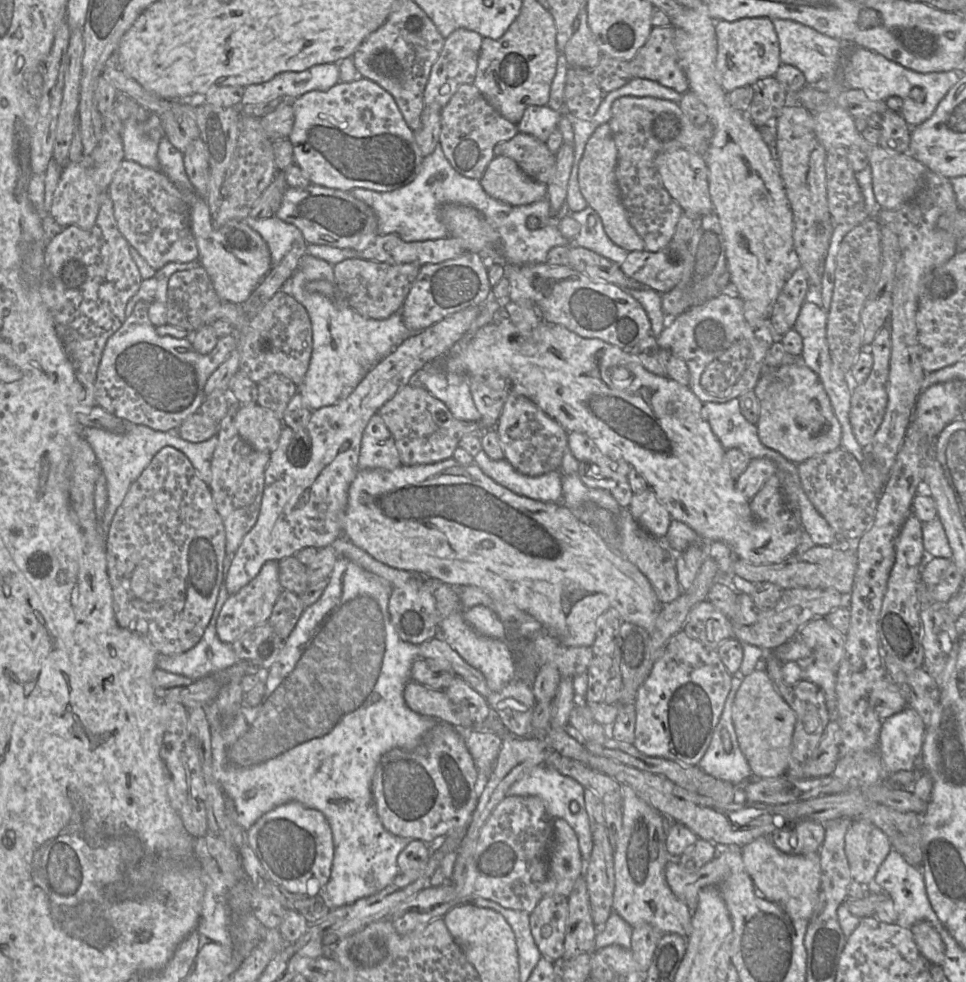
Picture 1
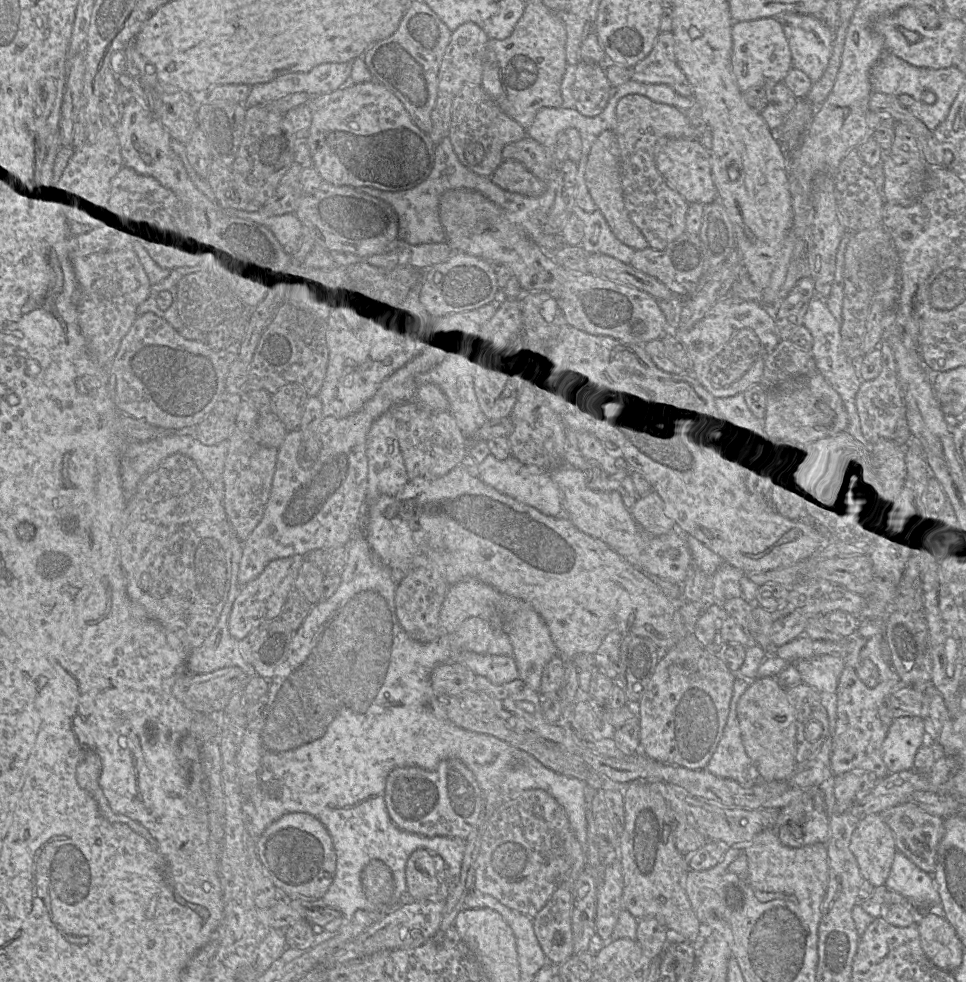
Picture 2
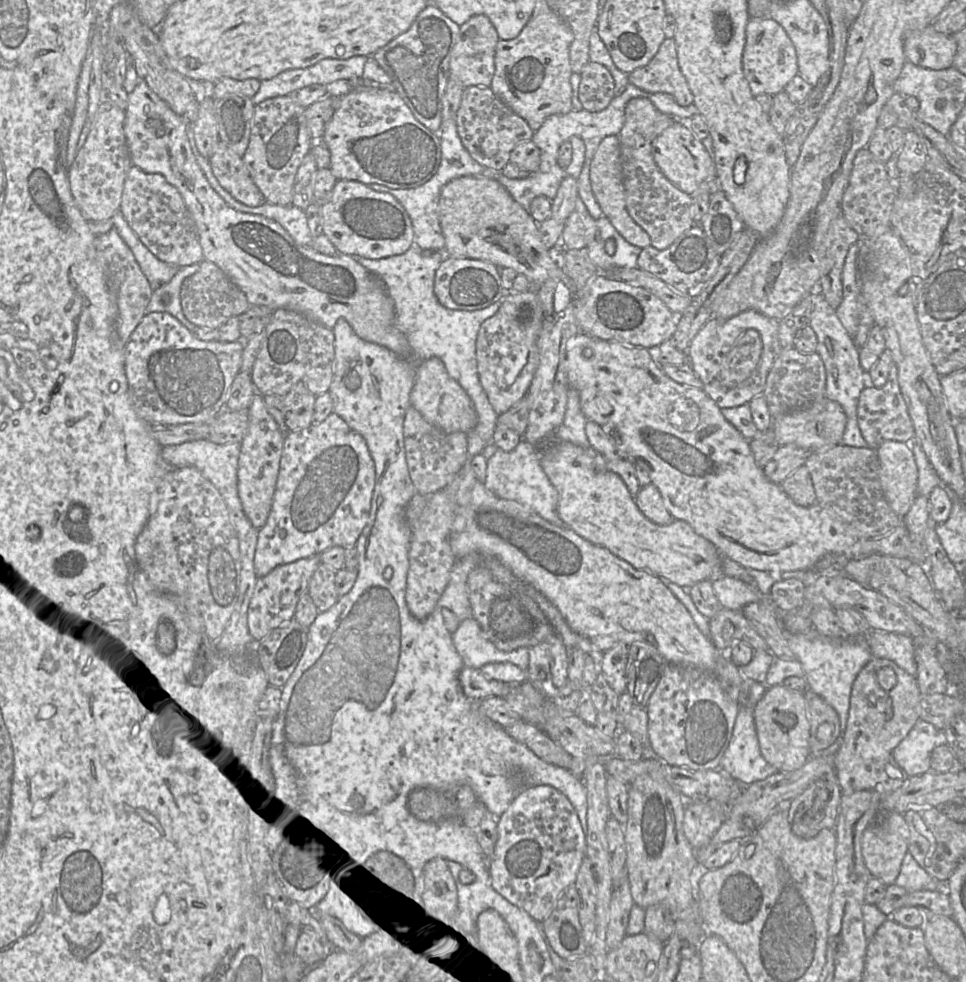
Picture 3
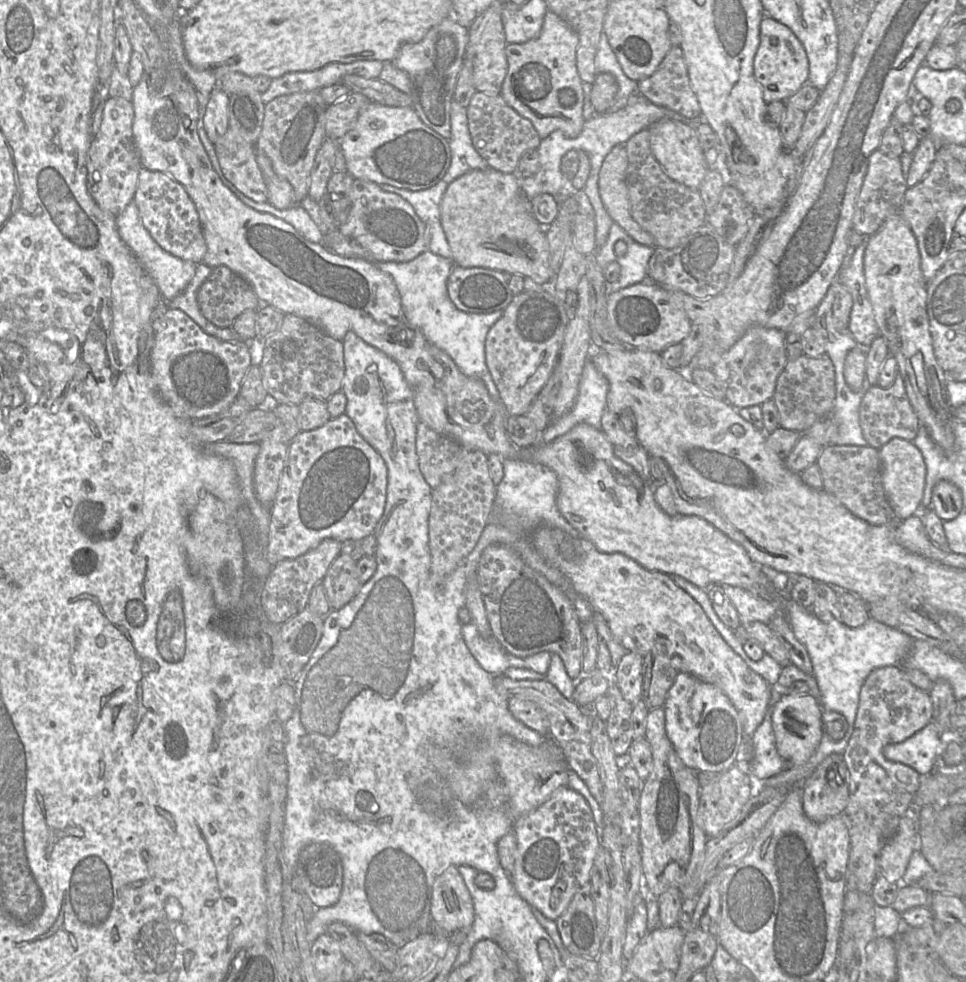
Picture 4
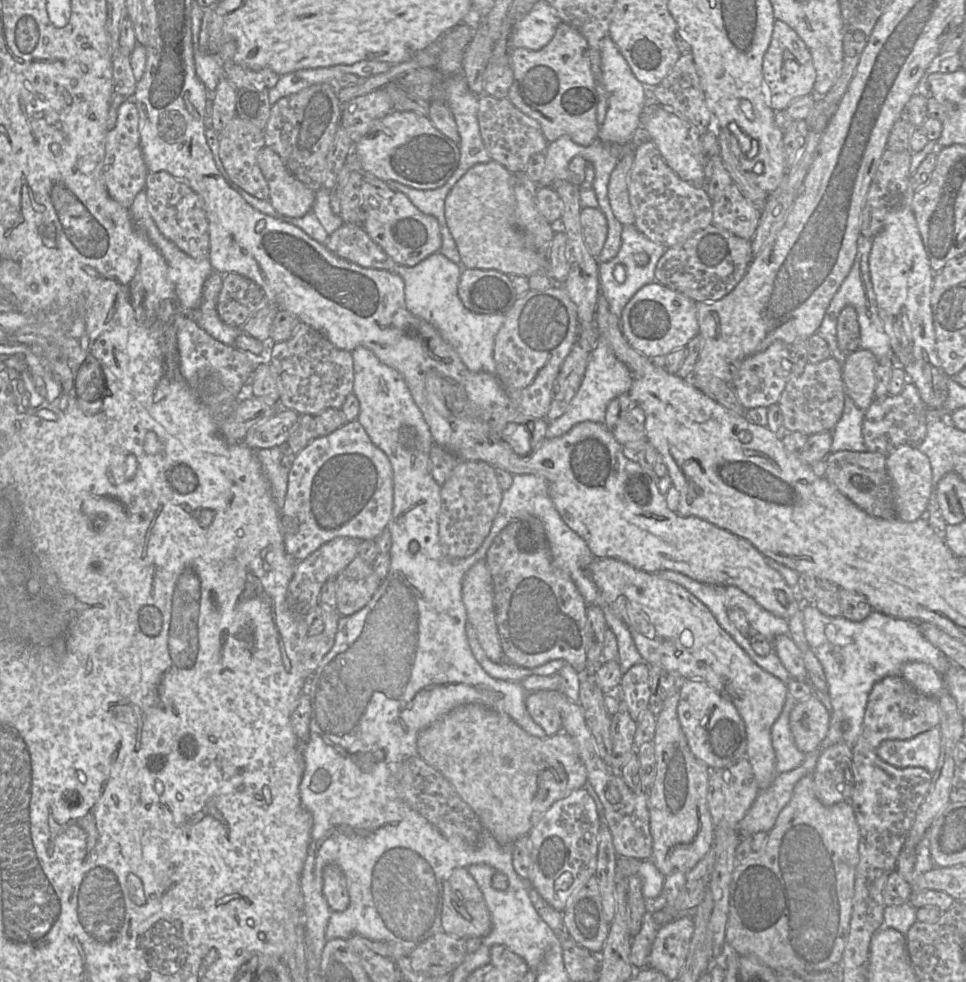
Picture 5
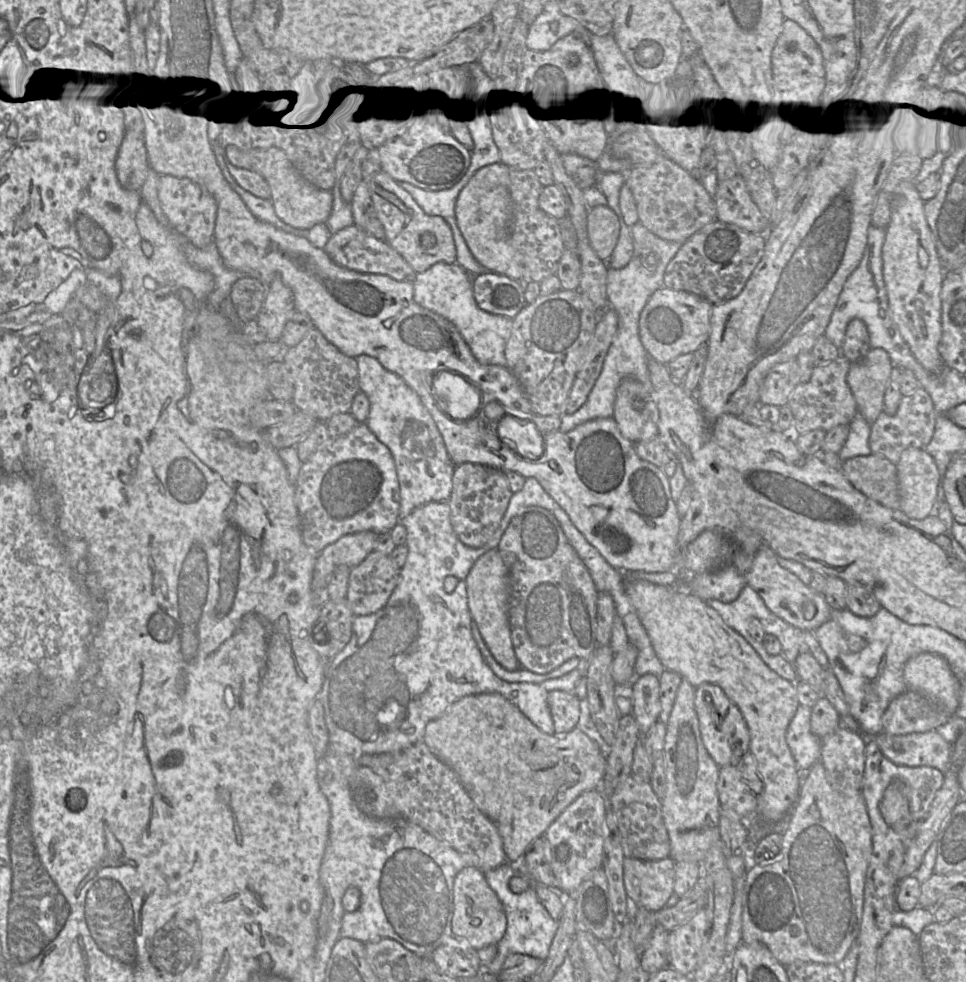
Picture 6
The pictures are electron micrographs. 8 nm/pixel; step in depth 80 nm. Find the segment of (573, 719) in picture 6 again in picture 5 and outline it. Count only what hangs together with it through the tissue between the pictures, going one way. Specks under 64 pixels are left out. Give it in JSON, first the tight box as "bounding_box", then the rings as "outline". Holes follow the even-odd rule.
{"bounding_box":[526,691,561,736],"outline":[[[547,691],[531,692],[526,698],[526,707],[533,720],[548,736],[561,733],[561,714],[549,699]]]}

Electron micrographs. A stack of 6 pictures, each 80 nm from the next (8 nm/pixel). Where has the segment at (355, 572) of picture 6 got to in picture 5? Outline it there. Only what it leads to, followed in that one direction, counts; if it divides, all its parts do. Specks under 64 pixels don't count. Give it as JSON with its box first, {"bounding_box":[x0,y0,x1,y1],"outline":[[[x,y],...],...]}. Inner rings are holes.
{"bounding_box":[335,556,381,616],"outline":[[[356,556],[335,577],[336,609],[343,616],[359,611],[371,599],[381,581],[372,562]]]}

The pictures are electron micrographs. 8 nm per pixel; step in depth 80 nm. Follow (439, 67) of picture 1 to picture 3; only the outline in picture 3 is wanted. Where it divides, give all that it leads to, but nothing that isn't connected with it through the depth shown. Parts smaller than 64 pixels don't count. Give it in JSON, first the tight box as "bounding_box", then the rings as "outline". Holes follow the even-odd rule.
{"bounding_box":[449,14,500,88],"outline":[[[479,14],[471,17],[460,26],[458,39],[451,51],[449,80],[459,82],[463,87],[479,86],[490,88],[495,73],[495,52],[499,40],[500,39],[494,25],[486,15]]]}

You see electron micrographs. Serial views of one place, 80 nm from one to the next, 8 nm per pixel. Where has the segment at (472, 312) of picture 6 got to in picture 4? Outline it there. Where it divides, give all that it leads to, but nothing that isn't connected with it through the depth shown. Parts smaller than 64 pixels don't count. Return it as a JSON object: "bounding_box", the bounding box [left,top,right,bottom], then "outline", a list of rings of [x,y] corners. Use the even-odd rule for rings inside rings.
{"bounding_box":[373,251,503,401],"outline":[[[430,251],[421,253],[409,262],[373,263],[395,282],[408,322],[421,330],[433,345],[446,352],[464,375],[481,379],[491,398],[500,401],[485,361],[485,340],[490,328],[502,317],[503,311],[483,314],[459,310],[447,293],[447,280],[455,263]]]}

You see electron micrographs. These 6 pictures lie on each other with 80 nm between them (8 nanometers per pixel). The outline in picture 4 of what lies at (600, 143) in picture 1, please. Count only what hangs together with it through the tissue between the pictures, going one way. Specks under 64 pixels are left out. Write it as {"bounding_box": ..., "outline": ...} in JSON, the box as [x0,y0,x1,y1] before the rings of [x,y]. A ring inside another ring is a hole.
{"bounding_box":[599,145,654,246],"outline":[[[624,145],[615,146],[606,156],[599,172],[601,200],[613,219],[630,237],[645,246],[654,246],[653,237],[634,220],[631,214],[626,183],[628,157]]]}

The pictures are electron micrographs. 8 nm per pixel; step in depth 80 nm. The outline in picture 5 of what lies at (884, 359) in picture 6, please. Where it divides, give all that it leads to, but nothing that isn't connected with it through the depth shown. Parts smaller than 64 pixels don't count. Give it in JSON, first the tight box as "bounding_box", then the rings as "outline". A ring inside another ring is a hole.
{"bounding_box":[843,347,877,411],"outline":[[[861,347],[847,354],[843,363],[846,394],[862,411],[866,411],[876,398],[877,365],[877,356]]]}

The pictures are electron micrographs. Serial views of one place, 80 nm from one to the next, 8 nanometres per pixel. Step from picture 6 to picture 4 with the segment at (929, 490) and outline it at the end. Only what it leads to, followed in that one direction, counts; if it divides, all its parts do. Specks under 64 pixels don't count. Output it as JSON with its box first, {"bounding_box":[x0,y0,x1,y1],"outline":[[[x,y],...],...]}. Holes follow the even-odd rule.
{"bounding_box":[880,438,926,521],"outline":[[[894,438],[880,450],[881,473],[884,491],[895,514],[902,521],[911,516],[922,514],[926,465],[921,451],[911,441]]]}

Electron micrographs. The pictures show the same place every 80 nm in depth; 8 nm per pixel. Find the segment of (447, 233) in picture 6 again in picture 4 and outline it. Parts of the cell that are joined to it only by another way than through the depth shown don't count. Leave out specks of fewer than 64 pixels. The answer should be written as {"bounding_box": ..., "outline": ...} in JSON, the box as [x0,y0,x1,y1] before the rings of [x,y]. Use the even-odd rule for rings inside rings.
{"bounding_box":[337,179,429,262],"outline":[[[355,179],[350,191],[351,209],[344,222],[337,223],[337,230],[357,241],[365,248],[374,262],[409,262],[428,251],[429,234],[426,225],[420,220],[413,207],[402,197],[385,192],[380,185]]]}

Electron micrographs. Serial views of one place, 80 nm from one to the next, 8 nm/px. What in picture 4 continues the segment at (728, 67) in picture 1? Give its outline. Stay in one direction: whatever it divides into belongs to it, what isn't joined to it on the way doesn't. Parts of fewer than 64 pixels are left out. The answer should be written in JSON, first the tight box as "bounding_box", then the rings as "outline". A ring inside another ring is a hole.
{"bounding_box":[753,16,809,104],"outline":[[[769,16],[760,24],[760,43],[753,60],[753,73],[762,86],[767,104],[787,101],[808,81],[809,63],[803,45],[787,26]]]}

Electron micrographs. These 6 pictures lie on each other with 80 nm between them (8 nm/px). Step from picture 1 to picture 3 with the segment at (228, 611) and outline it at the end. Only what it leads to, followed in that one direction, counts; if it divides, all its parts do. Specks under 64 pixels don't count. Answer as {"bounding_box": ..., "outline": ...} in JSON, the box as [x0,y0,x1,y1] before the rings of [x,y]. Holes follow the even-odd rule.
{"bounding_box":[247,555,320,640],"outline":[[[315,555],[279,565],[265,576],[257,577],[247,612],[248,629],[254,640],[264,638],[294,618],[297,603],[307,593],[310,579],[320,565],[320,556]]]}

